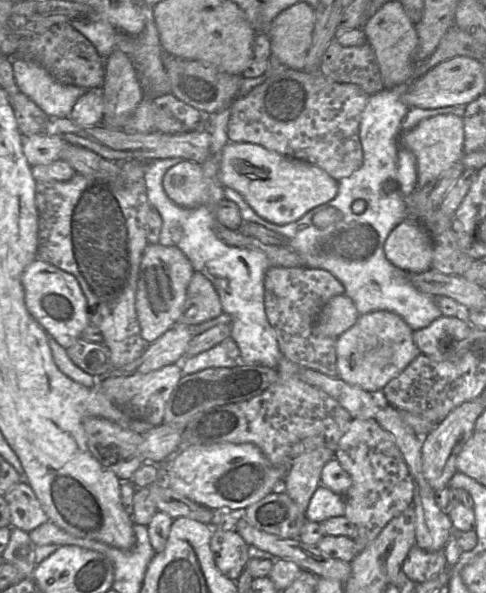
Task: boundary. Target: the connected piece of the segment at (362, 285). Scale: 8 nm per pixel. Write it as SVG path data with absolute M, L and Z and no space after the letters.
M405 82L391 89L384 88L368 97L359 124L363 164L350 176L338 181L337 194L329 202L314 207L296 221L274 224L260 217L236 190L223 187L223 195L224 199L233 201L238 206L243 222L254 222L285 236L288 239L288 248L297 253L303 266L327 270L335 276L343 285L344 294L353 301L360 315L380 310L389 311L399 315L415 331L427 327L443 315L435 304L434 297L416 289L409 279L411 273L393 265L384 253L384 243L388 235L407 217L406 199L397 180L397 160L400 126L409 109L404 96L410 86L411 83Z

